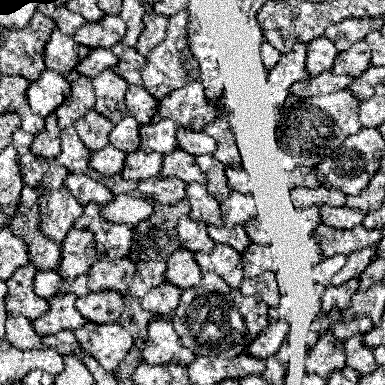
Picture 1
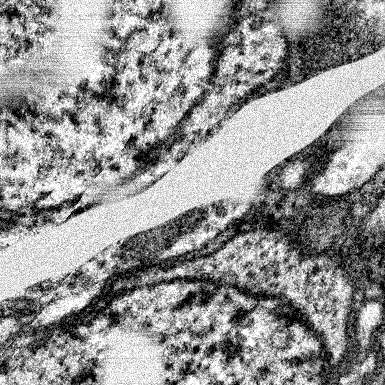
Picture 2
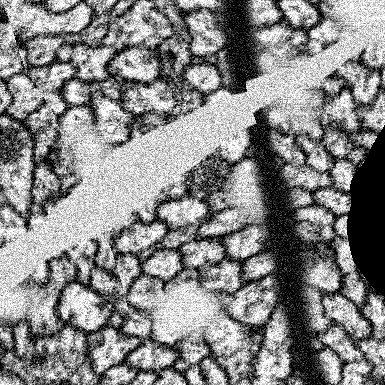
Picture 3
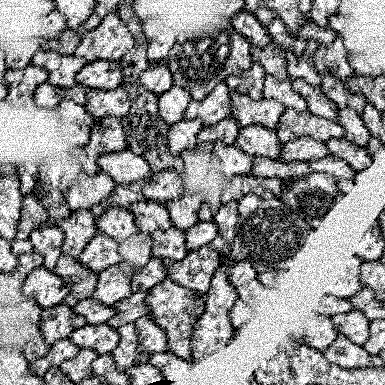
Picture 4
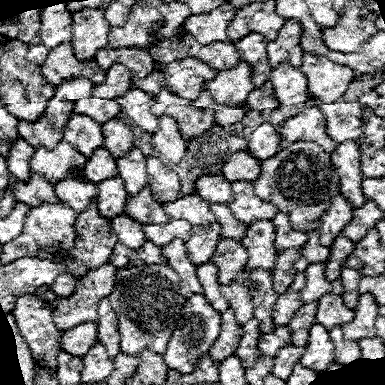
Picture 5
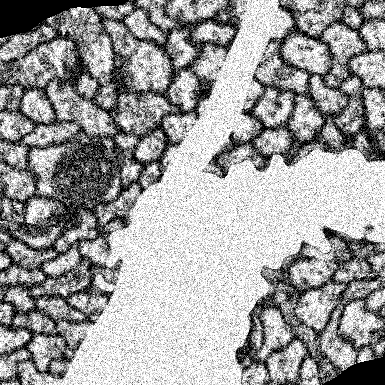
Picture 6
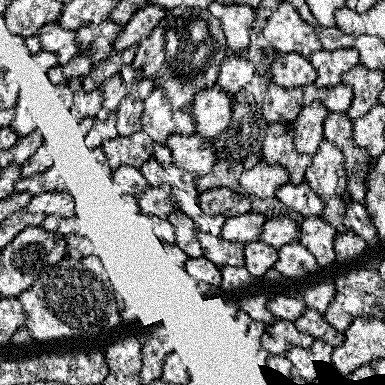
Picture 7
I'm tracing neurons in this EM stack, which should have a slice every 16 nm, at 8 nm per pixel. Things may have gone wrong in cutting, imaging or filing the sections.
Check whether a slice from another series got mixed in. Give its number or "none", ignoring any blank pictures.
2

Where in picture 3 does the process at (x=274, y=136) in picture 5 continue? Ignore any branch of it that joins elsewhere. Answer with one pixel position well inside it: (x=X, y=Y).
(x=204, y=77)

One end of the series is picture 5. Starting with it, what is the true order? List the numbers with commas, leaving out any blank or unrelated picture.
5, 6, 7, 1, 4, 3

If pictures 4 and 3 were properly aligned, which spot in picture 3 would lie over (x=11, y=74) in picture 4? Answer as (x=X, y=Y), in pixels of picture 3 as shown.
(x=35, y=71)

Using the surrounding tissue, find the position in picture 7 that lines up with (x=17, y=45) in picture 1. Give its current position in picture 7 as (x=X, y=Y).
(x=362, y=299)

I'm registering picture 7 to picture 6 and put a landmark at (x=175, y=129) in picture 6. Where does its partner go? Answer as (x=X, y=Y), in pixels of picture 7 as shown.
(x=232, y=279)

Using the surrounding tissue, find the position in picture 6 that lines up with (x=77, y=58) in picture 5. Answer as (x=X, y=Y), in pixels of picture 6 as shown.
(x=350, y=58)

